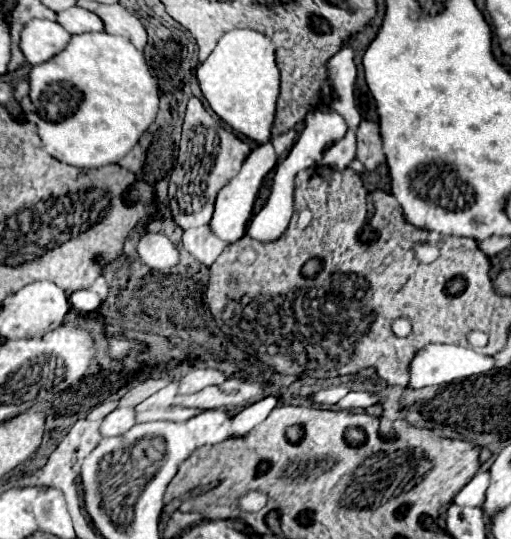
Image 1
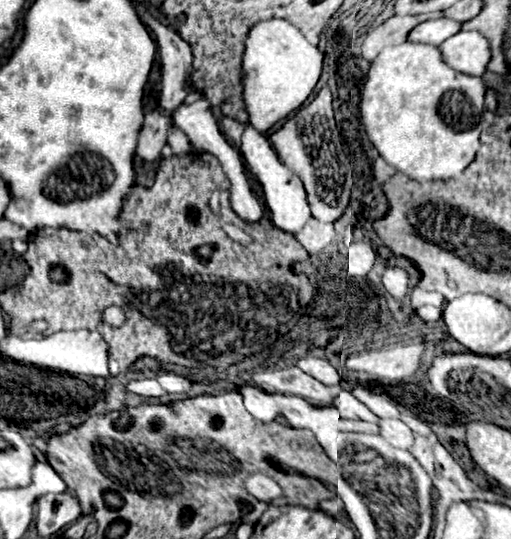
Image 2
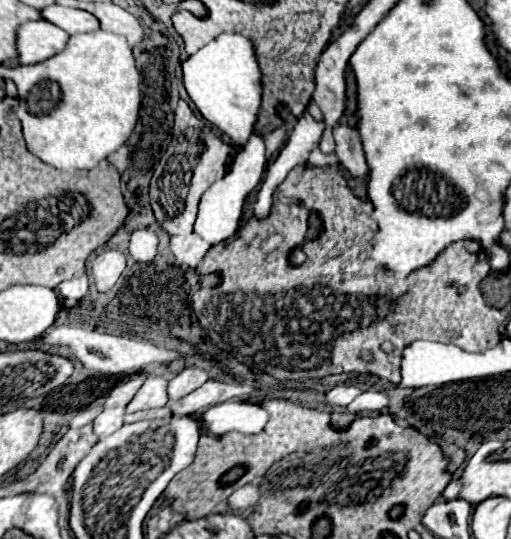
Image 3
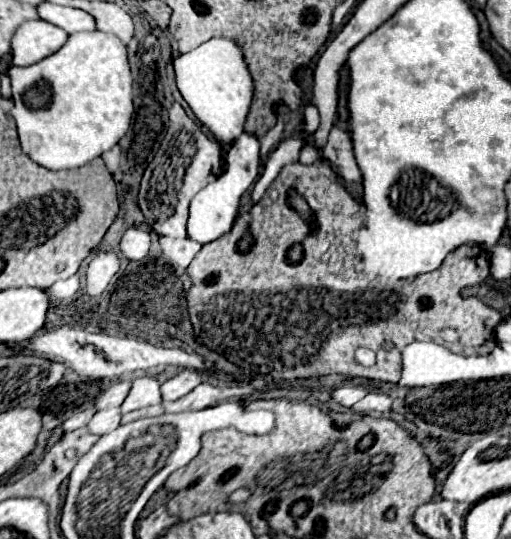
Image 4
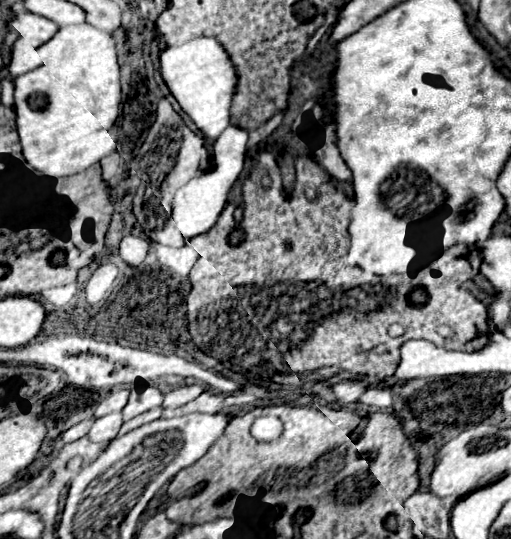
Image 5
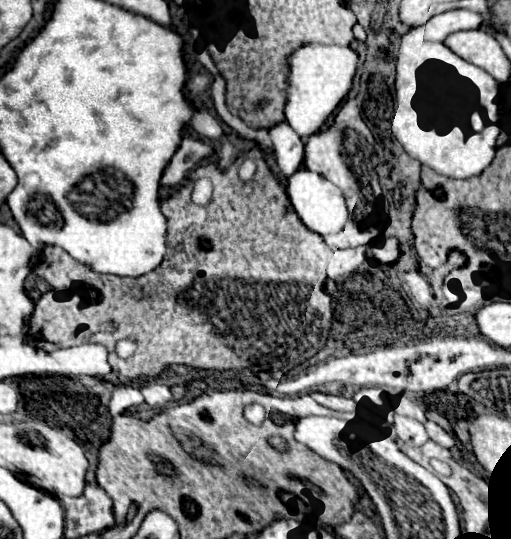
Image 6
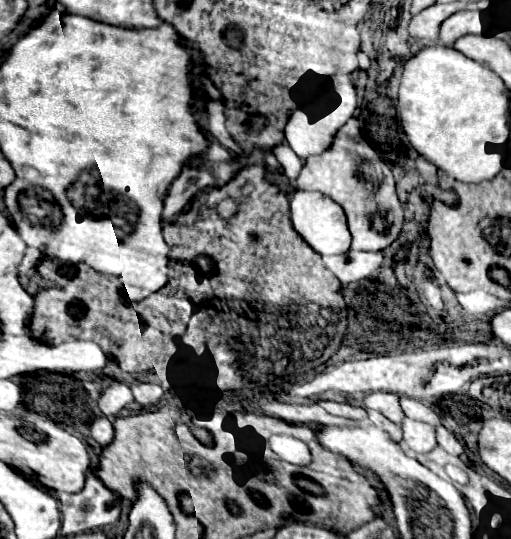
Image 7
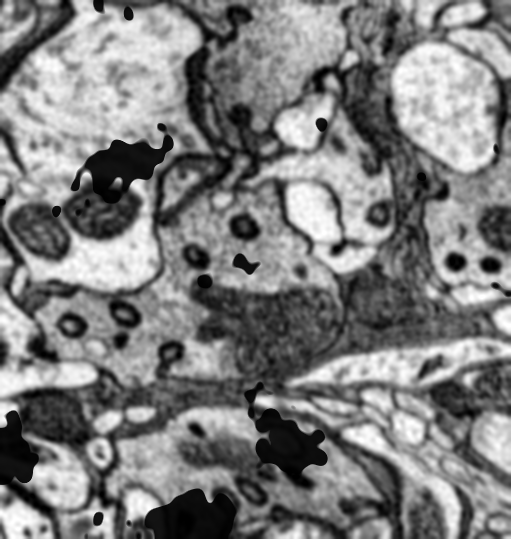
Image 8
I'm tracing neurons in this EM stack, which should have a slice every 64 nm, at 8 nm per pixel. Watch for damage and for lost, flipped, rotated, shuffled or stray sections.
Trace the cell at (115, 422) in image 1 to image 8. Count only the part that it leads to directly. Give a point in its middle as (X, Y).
(412, 431)

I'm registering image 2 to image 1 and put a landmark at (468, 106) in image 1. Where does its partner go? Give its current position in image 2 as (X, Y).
(43, 94)

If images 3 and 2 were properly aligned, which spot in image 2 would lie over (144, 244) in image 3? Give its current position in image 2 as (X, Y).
(365, 256)

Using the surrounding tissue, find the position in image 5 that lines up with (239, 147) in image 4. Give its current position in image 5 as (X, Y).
(233, 140)

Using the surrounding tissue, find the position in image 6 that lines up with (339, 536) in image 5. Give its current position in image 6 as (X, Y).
(181, 520)

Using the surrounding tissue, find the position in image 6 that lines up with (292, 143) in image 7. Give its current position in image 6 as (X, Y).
(293, 121)

